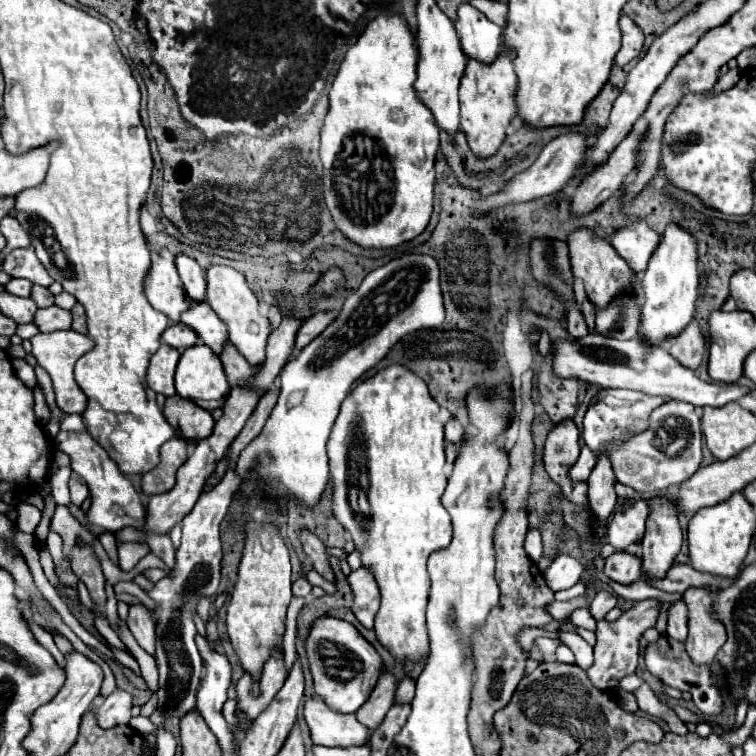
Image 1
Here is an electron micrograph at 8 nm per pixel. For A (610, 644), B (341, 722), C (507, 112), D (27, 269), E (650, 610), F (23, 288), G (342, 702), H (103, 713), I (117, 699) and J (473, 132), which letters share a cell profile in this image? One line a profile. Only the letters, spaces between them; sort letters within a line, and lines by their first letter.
A E
B
C J
D
F
G
H I

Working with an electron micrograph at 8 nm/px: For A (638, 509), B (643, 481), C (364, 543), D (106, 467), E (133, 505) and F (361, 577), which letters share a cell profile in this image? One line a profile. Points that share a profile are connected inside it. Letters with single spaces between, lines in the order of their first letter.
A
B
C
D E
F

